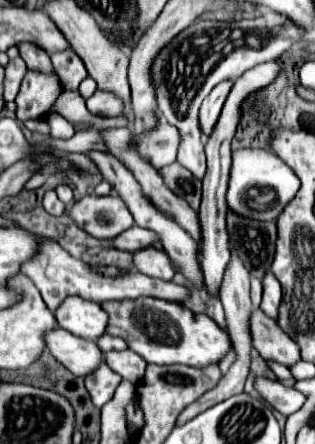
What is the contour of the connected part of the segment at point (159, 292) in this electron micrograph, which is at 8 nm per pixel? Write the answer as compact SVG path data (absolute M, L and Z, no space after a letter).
M42 237L40 239L40 247L38 251L32 255L32 259L24 261L20 271L24 275L28 275L34 285L38 287L44 303L48 305L50 311L56 309L56 305L60 305L66 297L70 295L78 295L96 303L108 301L108 299L136 299L140 295L148 295L148 297L156 297L156 299L166 299L166 301L174 301L174 303L184 303L190 299L190 289L184 285L176 285L172 281L162 281L162 279L154 279L142 273L130 273L122 279L108 279L98 275L96 271L90 269L88 263L72 257L70 253L66 253L54 239Z

